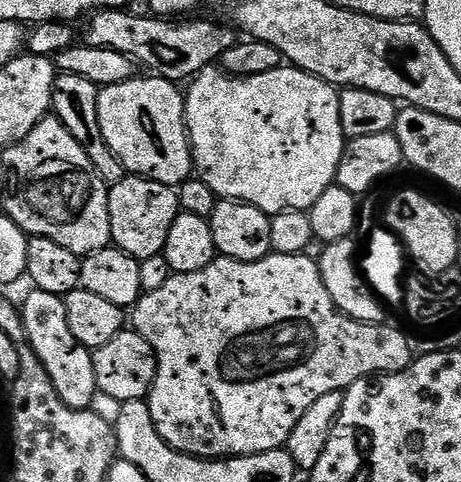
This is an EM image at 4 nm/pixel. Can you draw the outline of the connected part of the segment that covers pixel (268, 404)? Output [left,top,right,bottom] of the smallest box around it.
[129,253,413,459]

